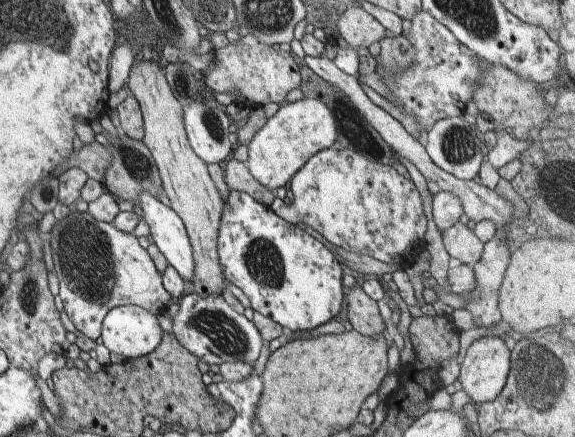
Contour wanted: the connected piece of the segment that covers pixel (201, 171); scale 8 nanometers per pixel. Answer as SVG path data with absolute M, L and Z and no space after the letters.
M141 51L130 68L126 83L133 97L139 102L144 119L142 142L149 148L157 164L163 189L173 208L183 220L194 255L194 278L190 291L203 297L221 294L227 286L226 277L218 254L218 231L225 202L209 176L207 164L190 146L185 124L184 109L169 88L166 75L161 72L156 58L145 60Z

